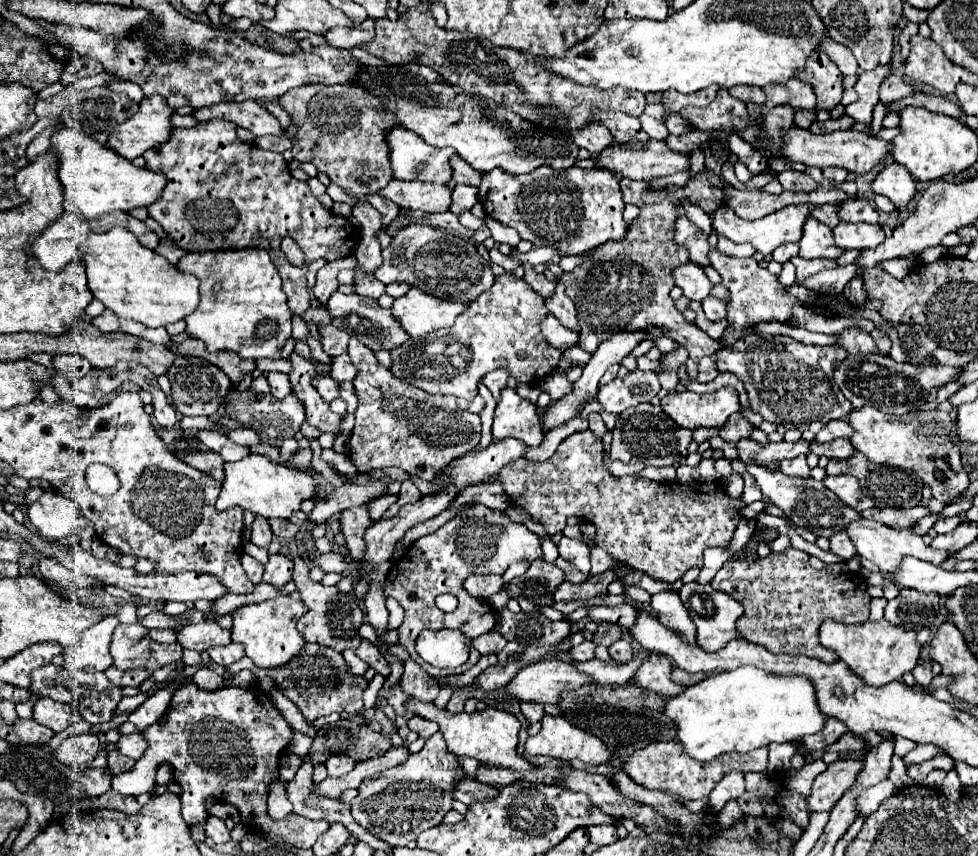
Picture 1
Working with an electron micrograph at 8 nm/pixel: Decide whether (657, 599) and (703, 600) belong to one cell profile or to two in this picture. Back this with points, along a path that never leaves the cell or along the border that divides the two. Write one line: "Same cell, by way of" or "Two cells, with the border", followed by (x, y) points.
Two cells, with the border (677, 592), (682, 604), (688, 609), (689, 615), (695, 624), (696, 643)

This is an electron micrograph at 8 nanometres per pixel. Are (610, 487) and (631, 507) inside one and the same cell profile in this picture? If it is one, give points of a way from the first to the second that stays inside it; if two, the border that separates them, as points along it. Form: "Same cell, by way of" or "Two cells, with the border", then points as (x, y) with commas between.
Same cell, by way of (617, 499)

